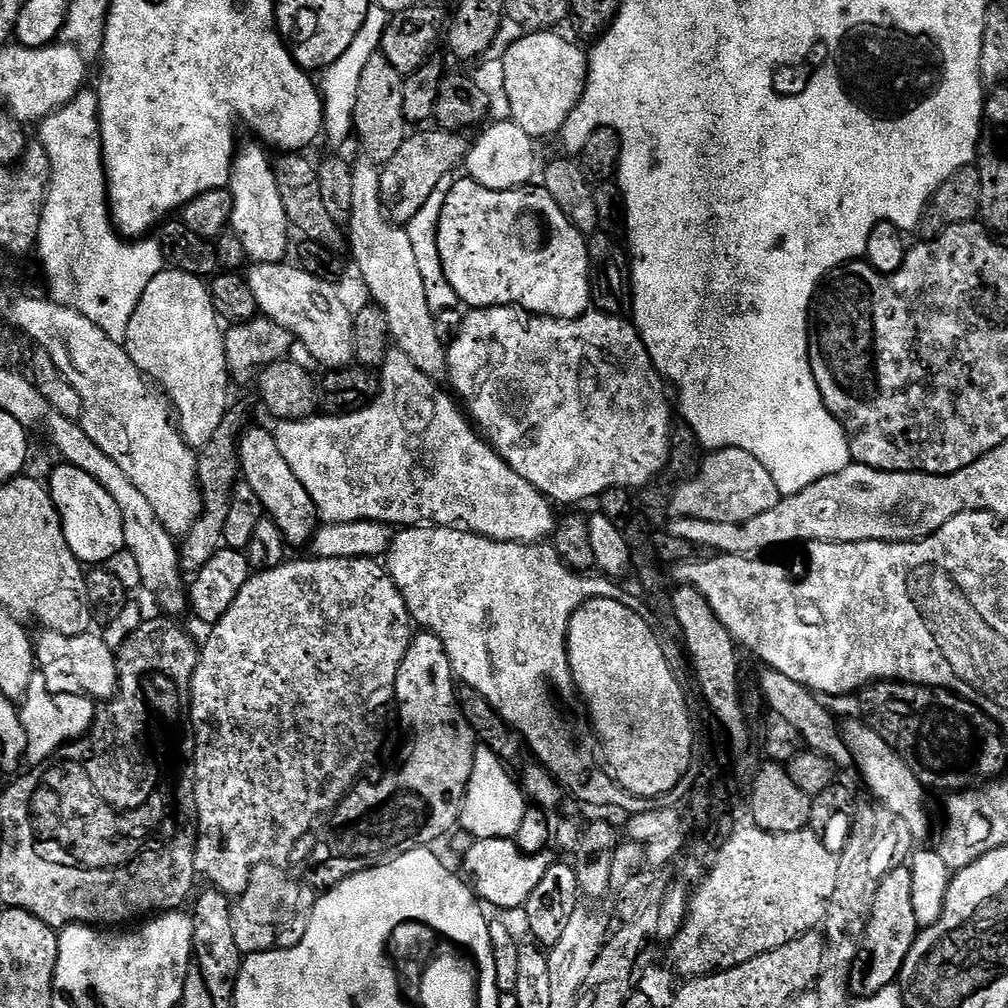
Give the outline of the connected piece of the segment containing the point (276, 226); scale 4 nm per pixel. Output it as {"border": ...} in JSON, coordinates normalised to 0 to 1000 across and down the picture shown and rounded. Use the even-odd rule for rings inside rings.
{"border":[[[257,142],[237,144],[230,160],[230,175],[225,188],[230,191],[229,229],[244,246],[247,259],[260,262],[276,262],[286,250],[286,230],[288,223],[284,216],[284,207],[276,193],[276,183],[271,160],[261,151]]]}

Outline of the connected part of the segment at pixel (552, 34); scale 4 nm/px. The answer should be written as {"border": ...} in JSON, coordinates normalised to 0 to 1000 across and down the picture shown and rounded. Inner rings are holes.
{"border":[[[552,30],[524,32],[502,50],[498,59],[500,95],[508,106],[506,119],[529,137],[551,136],[555,132],[556,126],[562,121],[562,117],[565,117],[569,105],[579,94],[579,83],[583,80],[583,57],[580,49],[577,50],[573,45],[566,44],[562,37],[555,36],[554,33],[555,31]]]}

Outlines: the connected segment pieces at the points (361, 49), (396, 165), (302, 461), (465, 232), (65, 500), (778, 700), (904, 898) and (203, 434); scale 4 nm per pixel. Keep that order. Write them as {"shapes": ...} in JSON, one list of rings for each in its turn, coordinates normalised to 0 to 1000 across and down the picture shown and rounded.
{"shapes":[[[[372,6],[366,7],[359,26],[355,34],[351,34],[351,42],[347,42],[343,54],[339,54],[339,58],[335,58],[335,62],[331,62],[326,67],[320,68],[318,75],[321,76],[315,79],[317,99],[321,103],[320,134],[323,139],[325,135],[329,143],[341,143],[350,134],[349,114],[351,113],[351,101],[355,101],[355,77],[359,77],[359,69],[363,62],[367,62],[367,58],[376,49],[379,34],[383,30],[386,19],[387,15],[383,10]]],[[[417,129],[414,135],[406,134],[395,145],[395,153],[387,157],[387,161],[376,168],[377,172],[377,203],[381,206],[385,217],[391,222],[404,224],[407,216],[419,208],[423,196],[427,196],[431,185],[435,185],[438,177],[449,174],[461,162],[466,148],[465,136],[458,131],[442,131],[439,129]]],[[[389,347],[376,366],[375,388],[359,407],[342,413],[314,411],[304,417],[283,417],[273,422],[276,446],[280,446],[280,454],[292,466],[292,474],[304,482],[314,513],[321,520],[366,516],[386,522],[451,522],[484,536],[511,540],[543,537],[554,519],[553,509],[548,509],[549,497],[492,449],[470,427],[453,398],[437,384],[434,378],[419,371],[403,351]]],[[[465,177],[453,178],[451,185],[442,192],[442,200],[438,204],[438,216],[435,220],[435,252],[438,256],[438,268],[442,268],[442,280],[450,284],[450,292],[454,292],[457,303],[465,307],[474,306],[507,306],[509,304],[527,310],[530,313],[547,313],[549,317],[571,317],[584,309],[587,300],[587,285],[583,275],[583,239],[580,231],[574,230],[562,216],[562,212],[546,196],[539,185],[515,186],[495,190],[483,188],[482,185]]],[[[61,459],[59,463],[46,476],[46,483],[60,511],[62,530],[80,561],[106,561],[113,550],[124,547],[121,506],[117,506],[113,494],[109,494],[109,490],[105,490],[105,486],[101,486],[101,482],[97,482],[89,470],[85,470],[85,466],[77,466],[72,460],[65,459]]],[[[758,665],[755,669],[754,687],[769,709],[780,712],[780,716],[785,716],[792,723],[795,735],[805,745],[818,750],[822,756],[829,759],[830,763],[846,761],[843,740],[839,740],[834,719],[830,711],[822,704],[820,697],[811,688],[788,677],[788,673],[780,673],[780,669],[772,669],[765,665]]],[[[887,859],[879,871],[875,871],[861,912],[861,922],[853,937],[853,945],[845,956],[843,980],[850,989],[866,988],[871,982],[892,973],[895,958],[911,928],[905,884],[904,860]]],[[[170,268],[159,270],[145,284],[121,340],[133,363],[148,378],[156,377],[163,384],[162,392],[173,406],[188,444],[202,444],[228,404],[222,329],[214,315],[207,283],[196,274]]]]}

